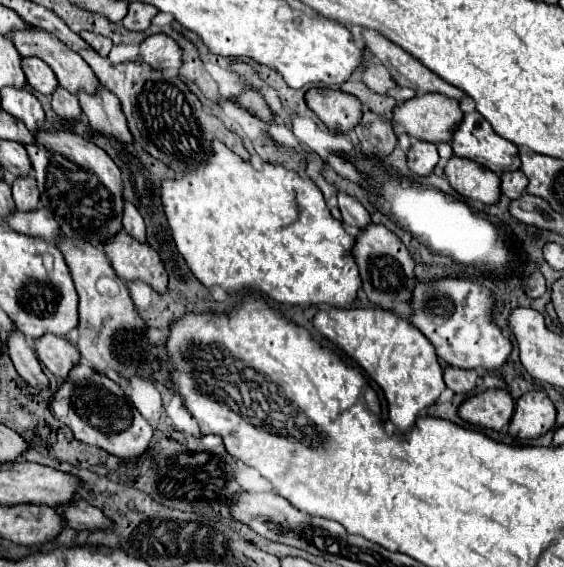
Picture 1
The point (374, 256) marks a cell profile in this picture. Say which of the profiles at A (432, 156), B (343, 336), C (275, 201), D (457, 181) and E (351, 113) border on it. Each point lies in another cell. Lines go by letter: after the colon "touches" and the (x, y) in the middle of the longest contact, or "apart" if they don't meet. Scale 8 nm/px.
A: apart
B: touches (383, 307)
C: touches (356, 263)
D: apart
E: apart

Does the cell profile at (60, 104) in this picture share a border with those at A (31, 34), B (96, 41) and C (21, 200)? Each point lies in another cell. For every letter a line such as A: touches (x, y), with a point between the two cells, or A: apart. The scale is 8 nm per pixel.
A: touches (67, 89)
B: apart
C: apart

